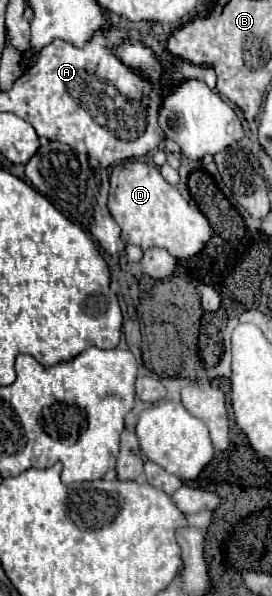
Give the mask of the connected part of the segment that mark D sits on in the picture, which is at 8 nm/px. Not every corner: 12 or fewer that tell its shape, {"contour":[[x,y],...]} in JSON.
{"contour":[[113,166],[125,244],[195,256],[213,232],[157,166]]}

